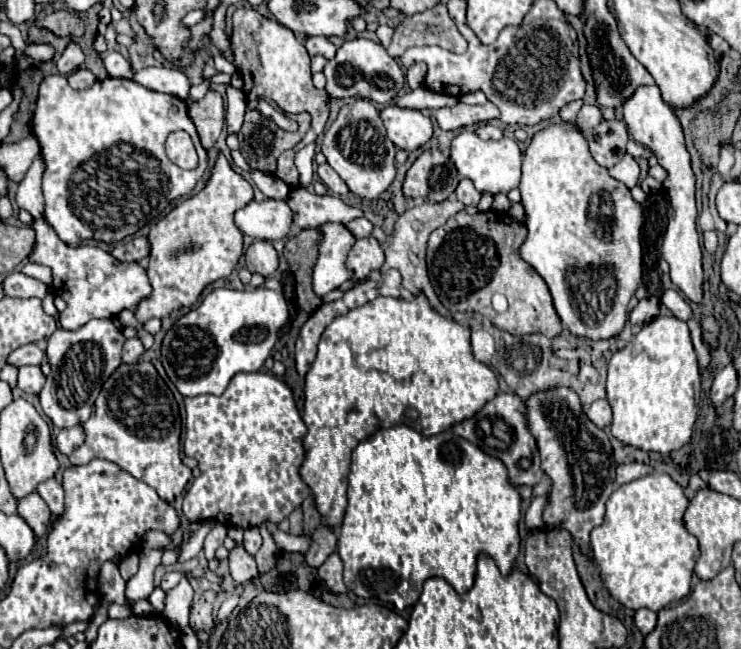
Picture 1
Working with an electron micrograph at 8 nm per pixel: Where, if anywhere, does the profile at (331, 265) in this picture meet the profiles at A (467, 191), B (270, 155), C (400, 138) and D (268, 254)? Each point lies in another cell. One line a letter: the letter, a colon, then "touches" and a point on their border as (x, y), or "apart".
A: apart
B: apart
C: apart
D: apart

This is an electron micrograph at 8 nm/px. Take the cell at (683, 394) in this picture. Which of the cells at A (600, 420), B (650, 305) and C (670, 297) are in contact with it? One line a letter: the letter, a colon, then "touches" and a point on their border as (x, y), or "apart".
A: touches (611, 411)
B: touches (649, 322)
C: touches (679, 318)

